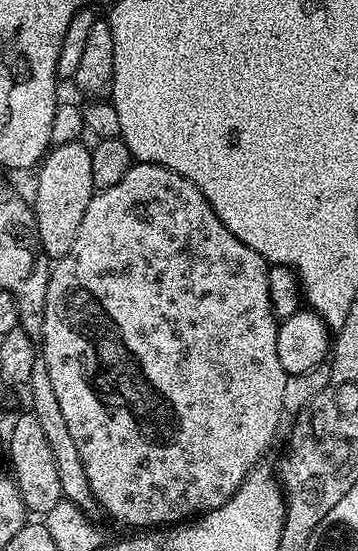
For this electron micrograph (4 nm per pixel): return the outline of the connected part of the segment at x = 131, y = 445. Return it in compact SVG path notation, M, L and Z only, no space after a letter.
M149 162L133 164L114 188L97 190L90 204L86 204L86 216L82 216L74 248L58 259L48 276L42 360L50 372L63 419L82 458L95 501L104 505L110 517L136 526L132 528L160 528L208 514L214 508L222 508L222 504L238 492L248 473L265 461L264 453L271 448L280 430L280 417L286 414L283 393L289 375L289 371L282 368L282 360L278 360L278 319L270 304L268 267L264 257L242 244L242 240L218 220L214 208L210 208L206 196L198 192L193 182L165 166Z

